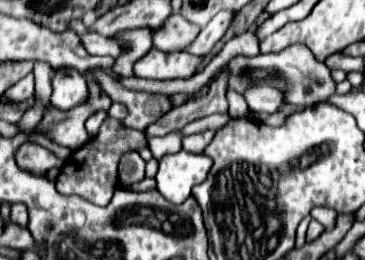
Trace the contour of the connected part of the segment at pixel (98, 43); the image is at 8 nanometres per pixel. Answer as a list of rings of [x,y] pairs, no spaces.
[[[70,21],[70,29],[74,33],[78,33],[82,45],[86,47],[86,51],[90,55],[110,55],[110,57],[118,57],[122,53],[122,47],[120,43],[116,43],[114,39],[106,39],[98,33],[90,33],[88,27],[84,27],[82,21]]]

